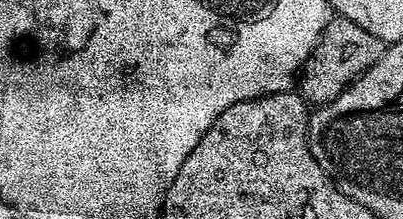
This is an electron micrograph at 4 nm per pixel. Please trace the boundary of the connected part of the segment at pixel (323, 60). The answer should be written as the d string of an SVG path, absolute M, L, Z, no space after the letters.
M340 16L330 17L327 28L323 28L323 32L319 36L319 40L315 44L315 48L311 52L311 56L305 61L304 66L299 71L299 93L306 103L312 104L314 107L323 106L326 102L335 100L335 96L339 96L360 74L367 72L367 68L371 68L383 56L386 43L379 40L379 36L371 36L371 32L367 32L367 28L359 28L359 24L355 24L355 20L347 20Z

